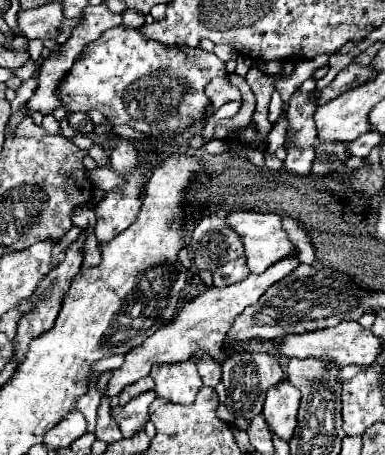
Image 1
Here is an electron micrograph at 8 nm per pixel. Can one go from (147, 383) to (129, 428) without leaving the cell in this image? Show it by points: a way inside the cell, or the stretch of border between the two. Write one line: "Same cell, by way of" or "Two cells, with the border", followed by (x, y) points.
Two cells, with the border (120, 405), (128, 404), (131, 400), (133, 400), (133, 398), (136, 398), (137, 396), (140, 396), (141, 394), (144, 394), (145, 392), (154, 389)

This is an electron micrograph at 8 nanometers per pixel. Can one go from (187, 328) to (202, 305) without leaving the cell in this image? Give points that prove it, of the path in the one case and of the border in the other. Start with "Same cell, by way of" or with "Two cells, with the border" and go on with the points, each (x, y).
Same cell, by way of (193, 317)

